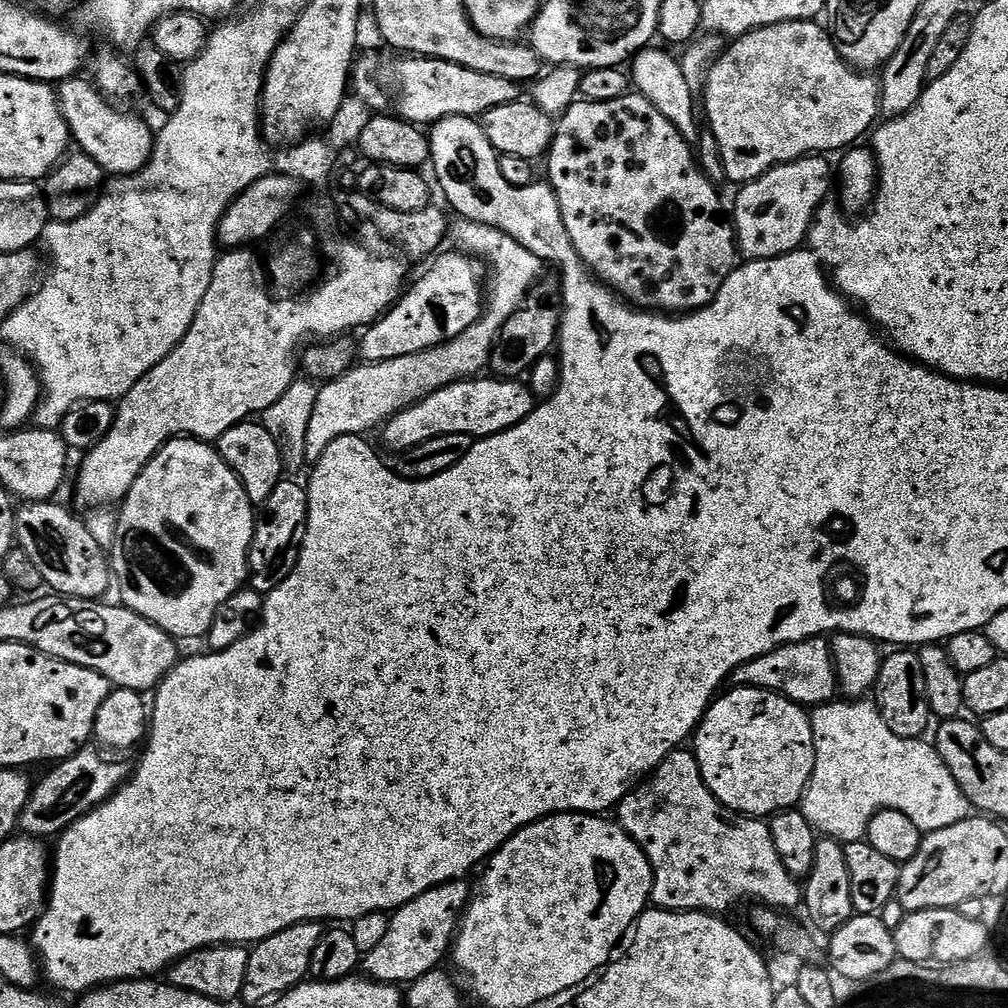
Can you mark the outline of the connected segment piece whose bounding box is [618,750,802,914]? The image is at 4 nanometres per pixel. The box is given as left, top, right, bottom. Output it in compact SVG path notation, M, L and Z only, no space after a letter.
M695 751L670 753L641 783L620 799L618 823L626 835L639 846L652 867L651 903L665 912L711 912L728 914L743 900L756 900L757 905L777 910L799 909L802 884L782 866L768 824L754 816L731 812L706 786Z

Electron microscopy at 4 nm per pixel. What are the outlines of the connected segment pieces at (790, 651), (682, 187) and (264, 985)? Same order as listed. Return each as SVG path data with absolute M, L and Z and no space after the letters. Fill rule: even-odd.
M824 638L783 644L770 654L762 654L762 658L754 658L738 670L734 670L730 680L736 686L764 688L767 692L778 692L801 706L830 704L838 696L836 663L832 660L829 641Z
M629 94L629 95L626 95L626 96L623 96L623 97L622 97L622 98L614 98L614 99L613 99L613 100L611 100L611 101L610 101L610 102L590 102L590 101L589 101L589 100L586 100L586 99L583 99L583 98L580 98L580 99L577 99L577 100L576 100L576 101L575 101L575 103L572 103L572 104L571 104L571 105L569 105L569 106L568 106L568 107L565 107L565 108L564 108L564 109L563 109L563 112L562 112L562 113L564 113L564 117L562 117L562 118L561 118L561 120L559 120L559 119L557 119L557 120L556 120L556 121L555 121L555 124L554 124L554 131L553 131L553 133L552 133L552 146L551 146L551 148L549 148L549 149L548 149L548 151L547 151L547 153L546 153L546 161L547 161L547 160L548 160L548 176L546 176L546 180L547 180L547 183L549 183L549 184L551 184L551 186L552 186L552 189L553 189L553 190L554 190L554 194L555 194L555 195L556 195L556 201L557 201L557 202L558 202L558 206L559 206L559 207L560 207L560 209L561 209L561 210L562 210L562 222L566 222L566 234L567 234L567 235L568 235L568 237L569 237L569 238L570 238L570 242L571 242L571 243L572 243L572 245L573 245L573 246L574 246L574 250L575 250L575 251L576 251L576 253L577 253L577 254L578 254L578 258L582 258L582 262L583 262L583 263L584 263L584 264L585 264L585 266L587 266L587 267L588 267L588 270L589 270L589 272L591 272L591 273L592 273L592 275L593 275L593 276L595 276L595 277L596 277L596 279L597 279L597 280L599 280L599 281L600 281L600 283L601 283L601 284L603 284L603 285L605 285L605 286L607 286L607 287L609 287L609 288L611 288L611 289L612 289L612 291L613 291L613 292L615 292L615 293L616 293L616 295L617 295L617 296L619 296L619 297L621 297L621 298L623 298L623 299L624 299L624 300L625 300L625 301L627 301L627 303L628 303L628 304L629 304L629 305L632 305L632 306L635 306L635 307L636 307L636 308L637 308L637 309L640 309L640 310L655 310L655 311L657 311L657 312L659 312L659 313L661 313L661 314L687 314L687 313L689 313L689 312L695 312L695 311L696 311L696 309L698 309L698 308L705 308L705 306L706 306L706 305L707 305L707 304L711 304L711 303L712 303L712 301L713 301L713 300L715 300L715 299L716 299L716 297L717 297L717 296L719 296L719 295L720 295L720 293L721 293L721 292L723 292L723 291L725 291L725 288L726 288L726 285L727 285L727 284L724 284L724 283L726 283L726 282L727 282L727 280L728 280L728 275L730 275L730 274L731 274L731 272L732 272L732 263L734 263L734 262L735 262L735 260L738 260L738 249L737 249L737 246L736 246L736 237L735 237L735 235L734 235L734 228L733 228L733 225L732 225L732 224L731 224L731 223L730 223L730 220L729 220L729 217L728 217L728 216L727 216L727 215L726 215L726 208L725 208L725 212L724 212L724 204L723 204L723 202L722 202L722 201L720 201L720 196L719 196L719 194L718 194L718 193L716 193L716 192L719 192L719 191L718 191L718 188L717 188L717 185L714 185L714 184L712 184L712 183L711 183L711 181L709 181L709 180L708 180L708 178L707 178L707 175L706 175L706 173L704 173L704 172L703 172L703 170L702 170L702 169L701 169L701 168L700 168L700 161L698 161L698 160L697 160L697 153L696 153L696 152L695 152L695 151L694 151L694 148L693 148L693 145L692 145L692 144L691 144L691 143L689 143L689 141L687 141L687 140L685 140L685 138L684 138L684 136L683 136L683 134L681 134L681 133L680 133L680 131L678 131L678 130L677 130L677 129L676 129L676 127L674 127L674 126L673 126L673 125L672 125L672 124L671 124L671 122L669 122L669 121L668 121L668 120L667 120L667 119L666 119L666 118L662 118L662 114L658 114L658 110L657 110L657 109L656 109L656 107L655 107L655 106L654 106L654 105L652 105L652 104L651 104L651 102L650 102L650 101L649 101L649 100L647 100L647 98L645 98L645 96L642 96L642 95L639 95L639 94Z
M311 920L298 926L290 926L278 934L270 934L270 938L251 945L246 966L246 982L240 991L240 1000L248 1004L260 1004L263 1000L268 1002L283 996L297 984L305 983L310 976L310 957L314 955L318 938L322 938L325 930L323 923Z

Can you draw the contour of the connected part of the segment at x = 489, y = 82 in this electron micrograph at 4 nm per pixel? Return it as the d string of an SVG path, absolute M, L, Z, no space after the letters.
M361 55L354 65L354 92L357 92L372 110L384 110L388 92L396 103L395 115L410 124L431 126L451 116L483 117L498 106L513 104L521 99L521 85L510 78L482 74L477 70L450 61L429 58L400 58L387 68L380 56Z

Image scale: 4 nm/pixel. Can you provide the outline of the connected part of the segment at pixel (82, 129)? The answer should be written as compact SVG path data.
M80 79L65 80L58 88L60 109L75 147L94 158L109 177L129 176L142 170L152 157L153 129L148 129L146 121L112 108L113 101L91 79Z

